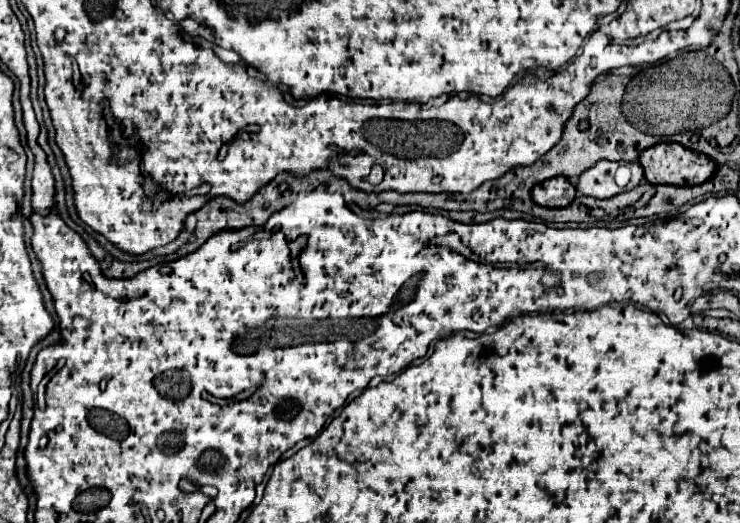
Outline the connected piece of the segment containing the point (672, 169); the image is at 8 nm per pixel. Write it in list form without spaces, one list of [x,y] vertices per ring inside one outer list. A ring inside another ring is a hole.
[[[656,143],[640,153],[638,163],[654,185],[700,185],[716,171],[712,159],[678,143]]]

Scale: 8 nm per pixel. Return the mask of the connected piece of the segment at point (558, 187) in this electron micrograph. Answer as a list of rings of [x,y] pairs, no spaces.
[[[552,177],[532,189],[534,203],[542,207],[566,207],[574,201],[576,189],[566,177]]]

